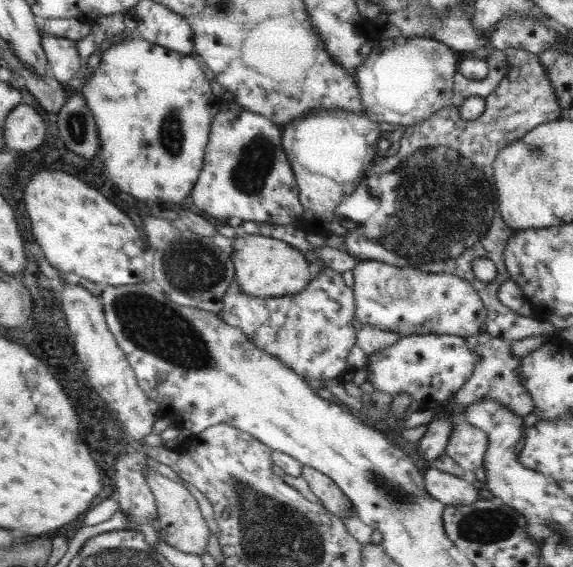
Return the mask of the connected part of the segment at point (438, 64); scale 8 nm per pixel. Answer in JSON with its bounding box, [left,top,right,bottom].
[356,38,457,126]

